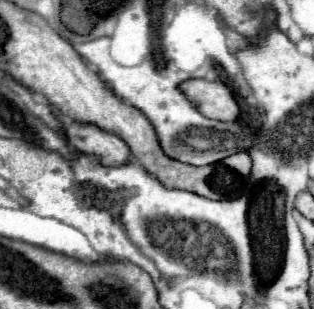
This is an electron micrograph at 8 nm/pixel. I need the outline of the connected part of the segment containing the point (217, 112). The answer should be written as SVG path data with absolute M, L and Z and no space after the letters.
M190 78L178 86L192 106L206 118L220 122L234 122L238 118L238 104L232 92L222 82L208 82Z

